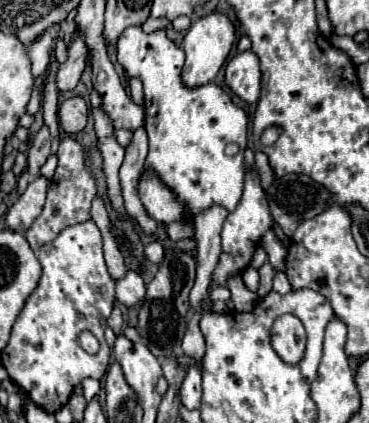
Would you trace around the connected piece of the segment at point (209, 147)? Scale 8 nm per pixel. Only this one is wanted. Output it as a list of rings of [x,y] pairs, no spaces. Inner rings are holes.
[[[128,27],[118,41],[118,63],[124,67],[128,77],[138,77],[144,83],[144,107],[146,107],[146,131],[150,139],[150,151],[146,157],[146,167],[152,167],[158,177],[176,193],[176,197],[186,205],[190,215],[208,209],[210,205],[222,205],[234,211],[244,189],[244,175],[248,167],[244,165],[244,149],[248,141],[248,117],[232,103],[228,93],[216,83],[208,83],[196,89],[188,89],[180,81],[180,71],[184,65],[184,51],[176,47],[164,31],[144,33],[140,27]],[[228,143],[240,147],[238,155],[226,157],[224,149]]]

